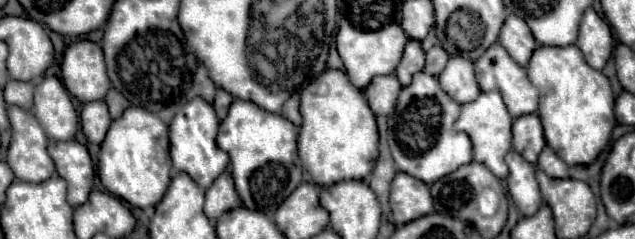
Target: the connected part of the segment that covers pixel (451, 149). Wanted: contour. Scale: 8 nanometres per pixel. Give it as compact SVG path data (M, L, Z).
M424 71L416 73L412 83L402 89L398 97L398 109L388 117L388 145L396 163L396 169L410 173L426 185L454 173L454 169L472 161L472 143L466 133L454 129L460 105L446 97L438 79Z

